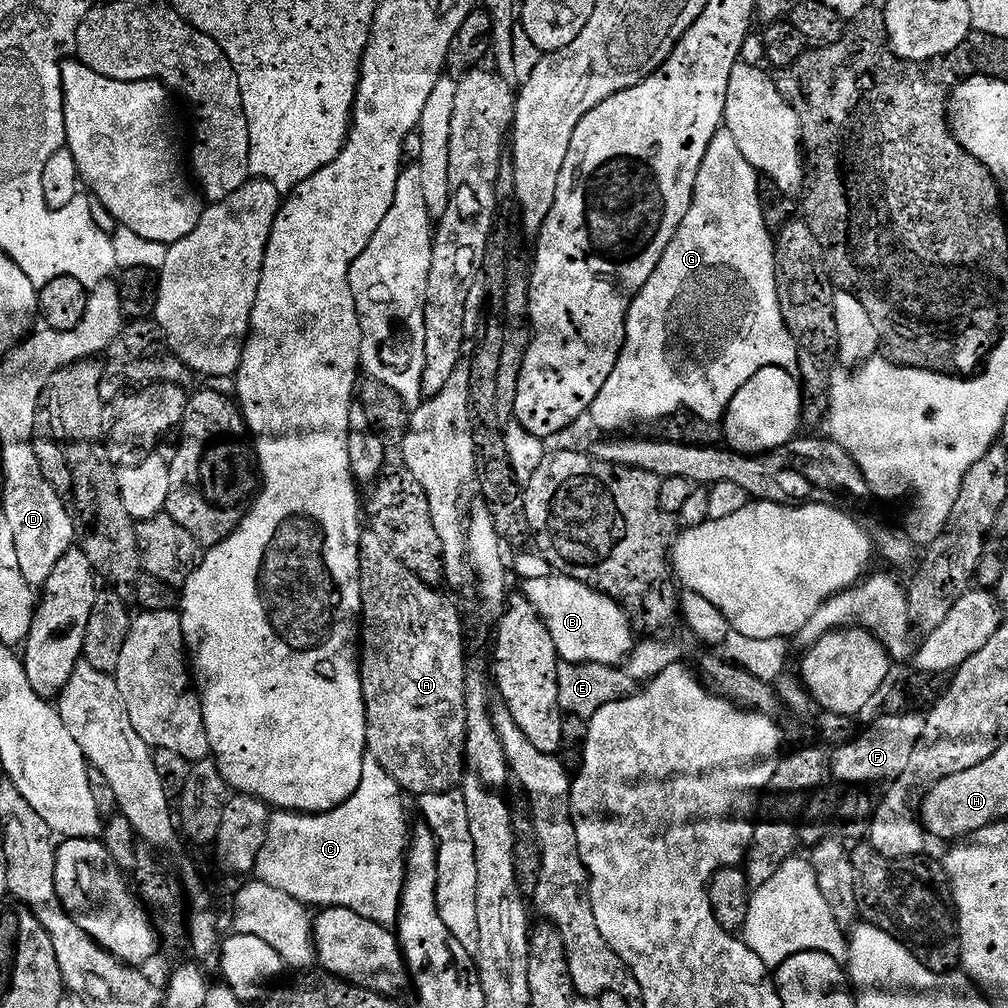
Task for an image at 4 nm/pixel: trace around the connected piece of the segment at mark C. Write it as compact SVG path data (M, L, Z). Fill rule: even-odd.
M365 755L362 782L351 798L346 802L342 802L342 806L338 806L329 812L315 814L276 810L269 815L268 833L264 837L264 845L256 859L255 879L261 880L266 886L274 886L274 890L282 890L282 894L290 894L290 898L294 898L305 906L317 904L315 907L320 910L325 908L345 908L346 910L354 910L354 914L358 914L367 920L372 920L376 924L395 925L400 918L400 896L404 892L404 873L406 871L405 865L402 863L402 844L400 848L400 796L402 797L402 789L396 785L394 778L390 778L390 774L386 774L386 770L382 770L382 766L373 756Z

